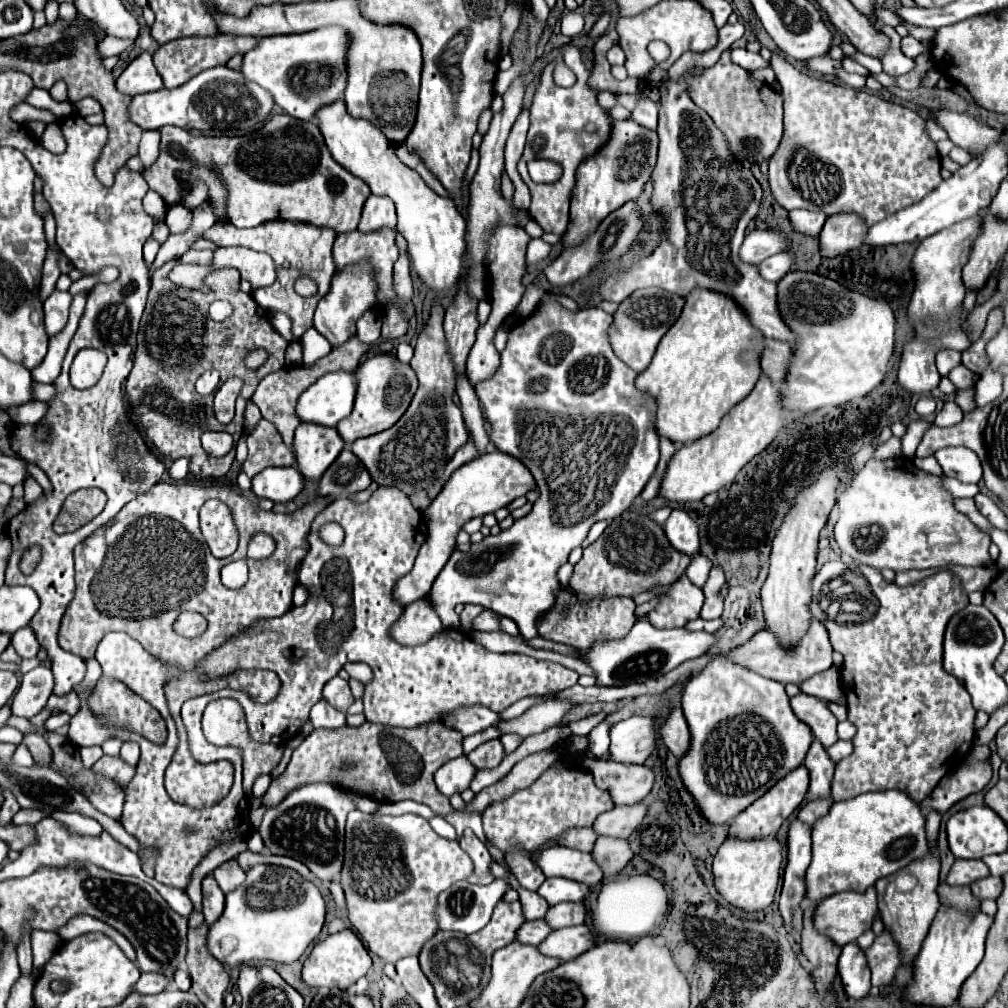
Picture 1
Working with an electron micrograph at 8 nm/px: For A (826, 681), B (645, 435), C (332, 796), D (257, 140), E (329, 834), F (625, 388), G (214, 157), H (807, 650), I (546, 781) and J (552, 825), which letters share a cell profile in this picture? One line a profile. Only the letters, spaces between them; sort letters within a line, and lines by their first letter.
A
B F
C E
D G
H
I J

